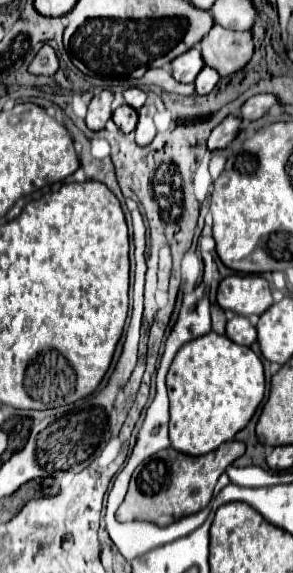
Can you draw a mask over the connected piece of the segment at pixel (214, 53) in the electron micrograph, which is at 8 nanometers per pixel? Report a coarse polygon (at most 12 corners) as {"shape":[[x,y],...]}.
{"shape":[[215,24],[199,48],[209,68],[231,76],[251,60],[251,32]]}

